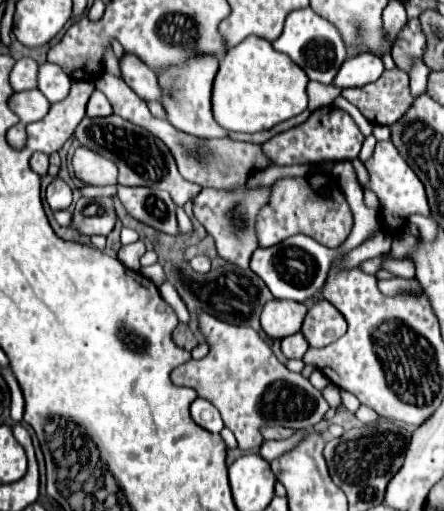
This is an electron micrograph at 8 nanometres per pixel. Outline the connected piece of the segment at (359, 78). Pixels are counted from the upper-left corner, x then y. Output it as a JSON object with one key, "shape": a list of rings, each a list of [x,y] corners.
{"shape":[[[361,53],[357,57],[345,59],[345,63],[341,65],[333,83],[341,89],[361,87],[371,81],[377,81],[383,71],[385,71],[385,67],[383,67],[381,57],[377,57],[373,53]]]}

